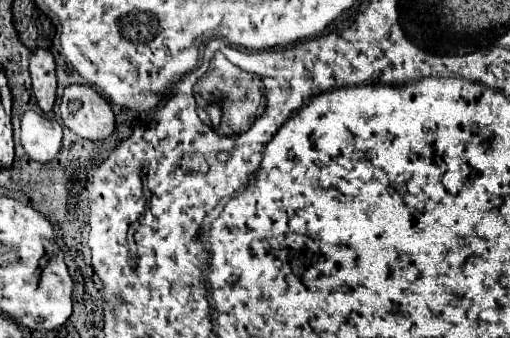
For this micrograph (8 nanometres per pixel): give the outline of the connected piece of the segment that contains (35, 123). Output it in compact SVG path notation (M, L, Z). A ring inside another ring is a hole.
M26 111L22 115L20 141L32 159L48 163L62 147L62 127L58 121L48 119L42 111Z

